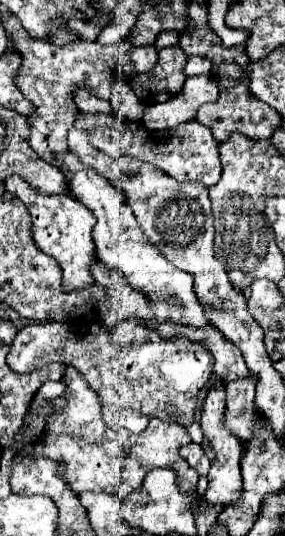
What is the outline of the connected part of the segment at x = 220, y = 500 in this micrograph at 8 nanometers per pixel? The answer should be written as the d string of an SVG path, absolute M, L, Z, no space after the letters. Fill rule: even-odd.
M218 384L216 388L212 388L212 392L206 396L204 406L202 406L202 434L204 434L204 446L210 448L214 452L214 460L210 466L210 474L208 474L208 488L206 488L206 502L210 506L228 506L232 502L238 502L242 498L242 478L240 478L240 452L242 452L242 444L240 440L236 440L230 432L224 430L222 426L222 416L224 416L224 384Z

